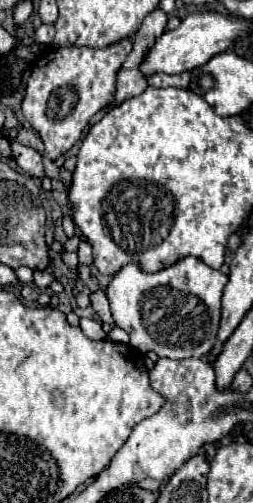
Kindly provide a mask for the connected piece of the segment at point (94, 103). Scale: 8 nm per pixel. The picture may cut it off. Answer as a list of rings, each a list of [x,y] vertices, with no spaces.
[[[132,36],[106,48],[60,46],[34,64],[22,100],[22,114],[40,134],[50,160],[56,160],[62,152],[70,150],[80,140],[90,118],[112,102],[116,92],[116,74],[132,46]]]

